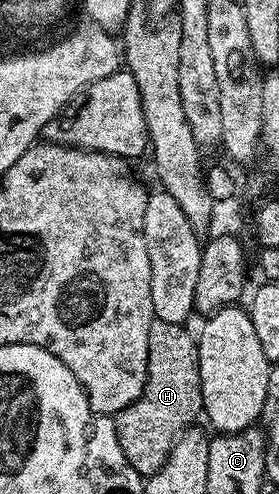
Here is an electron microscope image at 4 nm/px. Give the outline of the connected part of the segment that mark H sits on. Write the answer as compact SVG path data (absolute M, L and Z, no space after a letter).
M155 319L149 326L149 358L147 359L147 377L141 394L125 410L115 413L115 429L117 442L121 442L121 450L125 458L129 458L129 466L137 470L137 474L144 478L157 474L161 466L165 466L165 458L179 441L179 436L186 429L200 419L203 411L203 395L199 377L199 341L190 332L190 327L173 322L161 322Z

